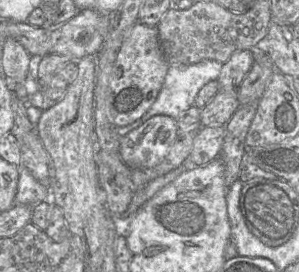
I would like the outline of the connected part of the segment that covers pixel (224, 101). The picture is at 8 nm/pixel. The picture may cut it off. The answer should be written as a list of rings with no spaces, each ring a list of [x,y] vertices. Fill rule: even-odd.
[[[219,91],[201,109],[201,127],[225,126],[240,106],[237,91]]]

